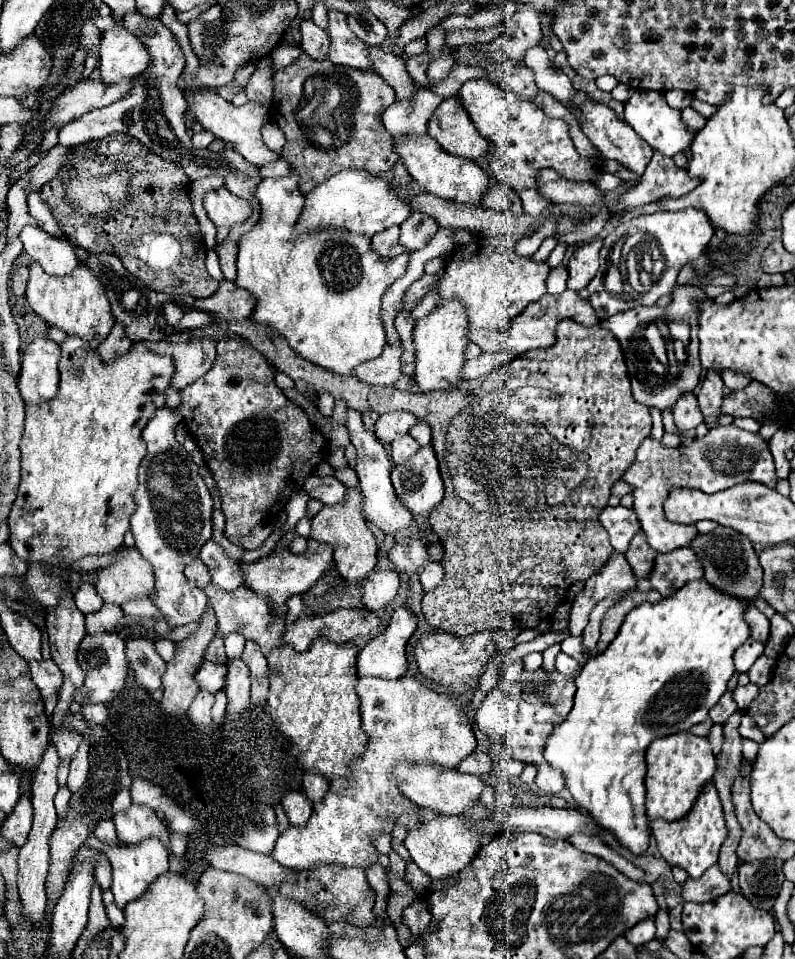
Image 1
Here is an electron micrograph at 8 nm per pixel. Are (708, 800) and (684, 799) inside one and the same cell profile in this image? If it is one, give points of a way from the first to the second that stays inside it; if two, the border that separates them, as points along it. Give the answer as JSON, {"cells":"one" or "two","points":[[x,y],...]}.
{"cells":"two","points":[[649,821],[661,818],[663,821],[675,822],[685,818],[696,803],[702,790],[706,787],[706,784],[713,781]]}

